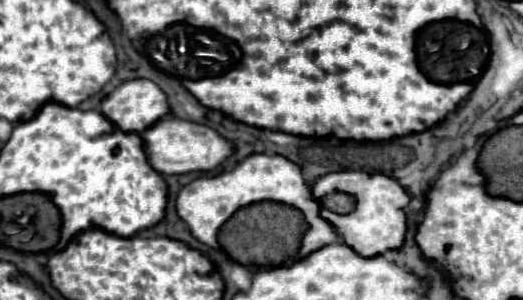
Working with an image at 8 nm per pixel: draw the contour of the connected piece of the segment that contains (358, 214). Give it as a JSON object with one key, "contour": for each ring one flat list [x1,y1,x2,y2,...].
{"contour":[[343,170,321,176,317,182,311,184,313,198,325,196,329,192,345,192,357,200,357,208,345,216,333,214,333,212,321,212,321,218,333,224,333,228,339,232,339,236,345,240,349,248,353,248,355,254,363,258,379,256,387,250,401,248,405,238,405,208,409,204,409,194,389,176,385,174,367,174,359,170]]}

